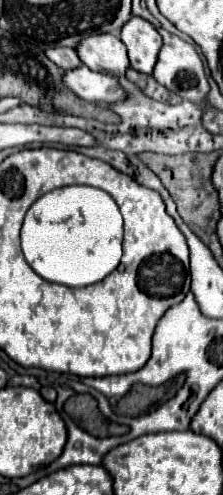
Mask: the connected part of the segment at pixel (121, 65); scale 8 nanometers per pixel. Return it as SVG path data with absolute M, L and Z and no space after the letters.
M109 33L85 37L85 41L81 41L81 45L77 45L77 53L79 53L83 65L87 65L93 71L123 77L125 71L129 69L127 49L125 49L123 41Z

